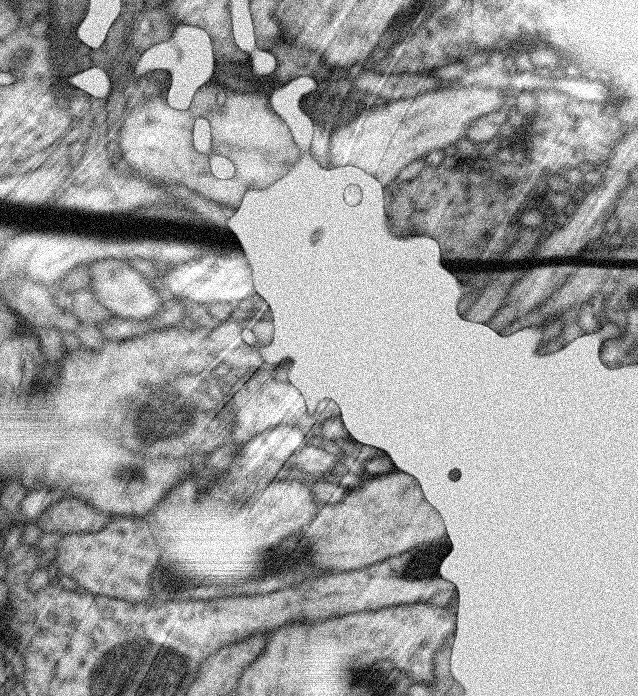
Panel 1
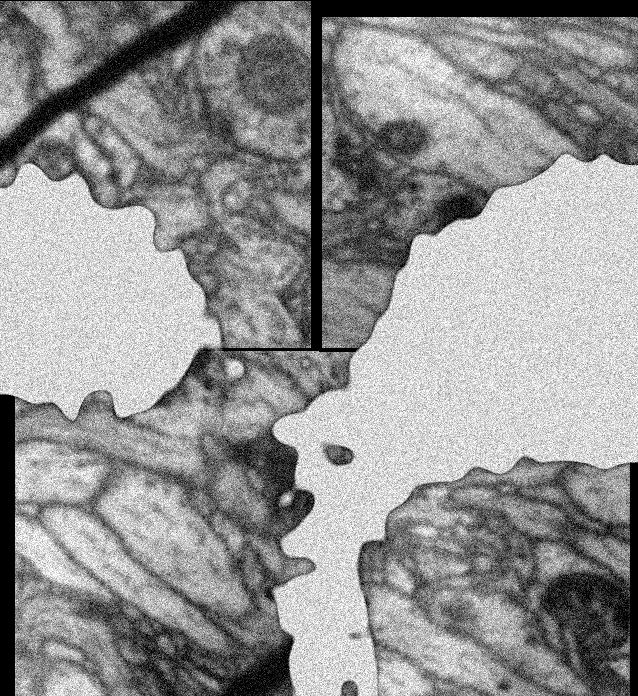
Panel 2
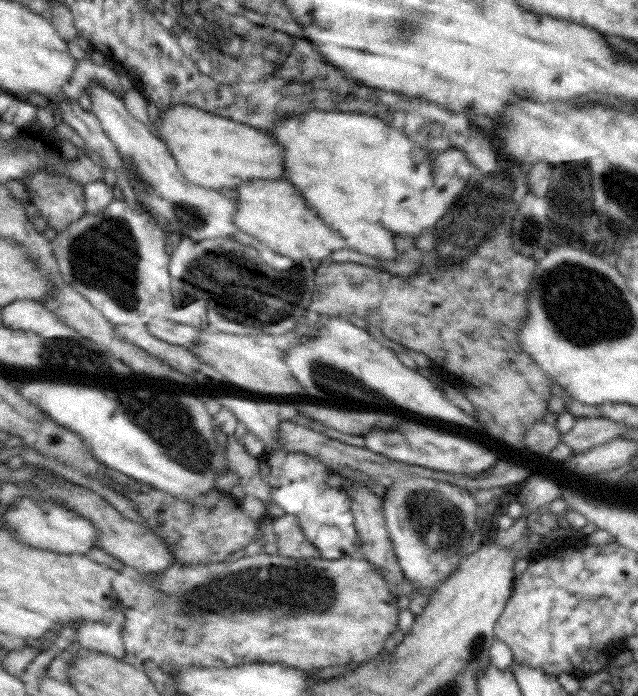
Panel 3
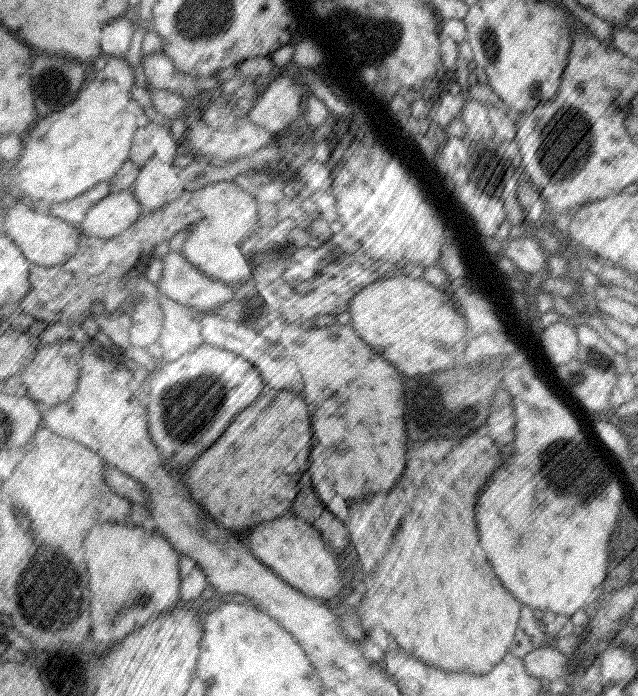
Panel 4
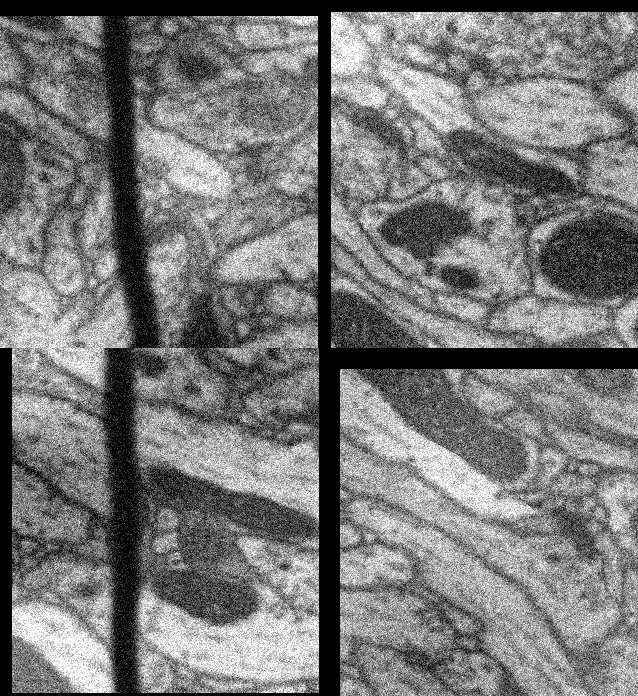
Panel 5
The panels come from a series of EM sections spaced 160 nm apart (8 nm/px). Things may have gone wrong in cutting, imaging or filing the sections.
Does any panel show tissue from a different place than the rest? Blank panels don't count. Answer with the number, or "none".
4

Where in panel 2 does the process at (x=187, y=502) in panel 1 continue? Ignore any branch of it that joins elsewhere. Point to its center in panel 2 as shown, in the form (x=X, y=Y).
(x=125, y=160)

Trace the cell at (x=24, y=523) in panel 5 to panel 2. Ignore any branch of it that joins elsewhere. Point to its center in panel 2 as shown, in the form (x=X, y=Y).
(x=96, y=549)

